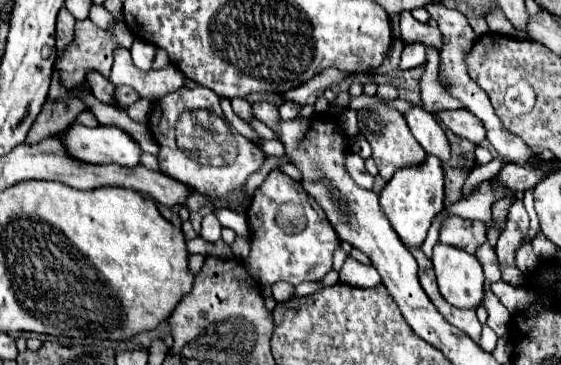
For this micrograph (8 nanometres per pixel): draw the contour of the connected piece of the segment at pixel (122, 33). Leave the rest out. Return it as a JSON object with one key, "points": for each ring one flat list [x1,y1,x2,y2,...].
{"points":[[91,19,77,21,77,25,75,25,75,39,65,49,63,57,57,59,55,69,61,73,61,79,63,79,63,83,69,89,73,89,77,83,81,83,85,79,87,71,91,71,91,69,97,69,101,75,108,78,111,73,111,65,113,65,113,49,115,49,115,45,123,45,123,47,129,49,131,43,133,43,133,35,131,35,131,31,127,29,127,25,123,21,117,23,115,37,111,33,107,33,105,29,99,29]]}

